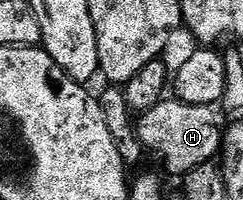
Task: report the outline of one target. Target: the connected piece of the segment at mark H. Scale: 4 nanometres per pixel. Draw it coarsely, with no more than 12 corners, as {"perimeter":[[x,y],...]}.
{"perimeter":[[164,100],[138,139],[177,176],[221,151],[213,106]]}

